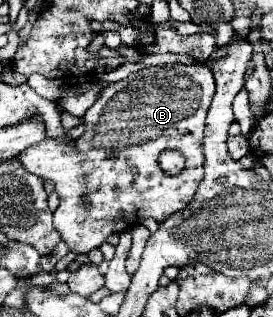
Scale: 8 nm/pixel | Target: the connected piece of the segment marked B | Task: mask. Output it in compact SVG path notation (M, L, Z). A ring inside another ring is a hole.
M175 63L144 68L131 73L129 79L113 83L109 85L109 89L104 89L97 103L85 113L85 133L77 139L75 147L57 143L53 139L43 139L43 143L37 143L35 147L29 147L21 155L17 155L27 171L55 183L55 191L59 193L61 203L53 213L53 223L55 229L61 233L61 239L71 247L71 251L89 253L91 249L101 247L103 241L113 233L127 231L147 217L163 223L169 215L189 205L204 178L202 140L208 109L215 91L212 71L206 65ZM165 149L177 149L185 153L185 169L175 177L169 177L159 169L157 157Z

